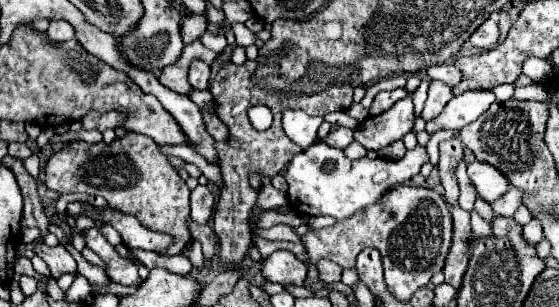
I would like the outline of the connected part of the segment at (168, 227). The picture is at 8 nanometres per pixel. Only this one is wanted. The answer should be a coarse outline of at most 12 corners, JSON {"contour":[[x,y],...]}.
{"contour":[[127,132],[73,142],[45,184],[103,196],[145,228],[191,242],[189,188],[159,146]]}

